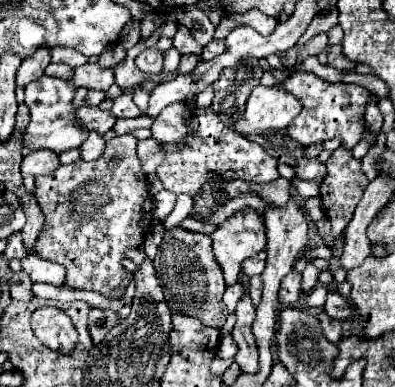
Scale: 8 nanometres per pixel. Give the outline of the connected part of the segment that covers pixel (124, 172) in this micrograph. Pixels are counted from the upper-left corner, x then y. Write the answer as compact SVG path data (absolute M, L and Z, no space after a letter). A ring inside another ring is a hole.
M133 134L111 138L107 142L101 158L97 158L93 162L77 160L69 166L59 166L49 176L35 178L33 194L45 214L45 228L35 244L35 250L43 260L51 260L51 262L65 266L65 270L67 270L65 286L67 288L93 290L103 296L109 296L115 290L125 292L125 288L129 286L129 272L123 268L125 252L129 248L139 248L145 240L145 234L149 232L149 228L153 224L153 212L151 212L153 196L149 192L147 176L141 170L135 148L137 148L137 138ZM113 156L119 156L121 164L115 170L107 170L107 162Z

